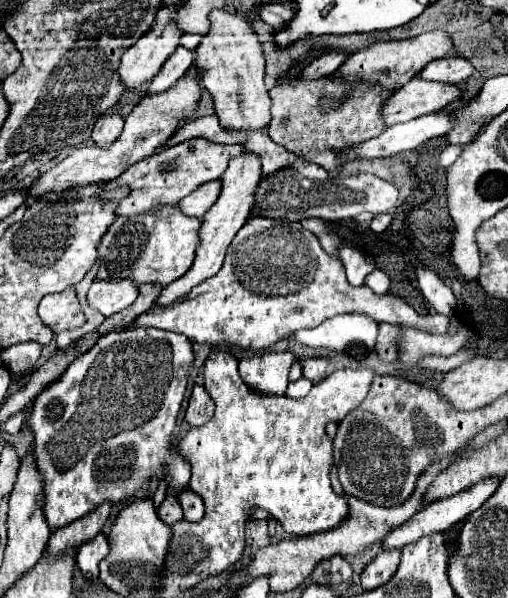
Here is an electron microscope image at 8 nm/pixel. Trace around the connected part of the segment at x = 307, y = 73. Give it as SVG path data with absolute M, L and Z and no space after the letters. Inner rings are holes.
M326 52L322 54L320 58L312 60L304 72L302 72L302 78L320 78L320 76L328 76L332 72L336 72L348 58L350 54L348 52Z

